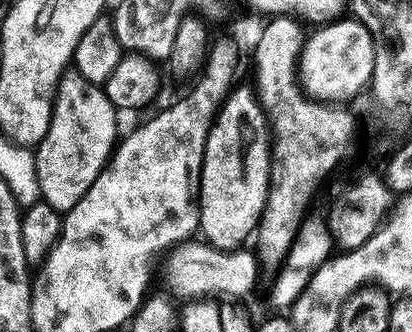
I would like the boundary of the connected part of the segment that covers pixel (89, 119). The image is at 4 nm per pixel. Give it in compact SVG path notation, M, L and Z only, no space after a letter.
M75 67L65 68L56 86L49 129L34 148L40 194L55 212L70 211L108 163L118 143L116 116L118 110L101 85L82 78Z

